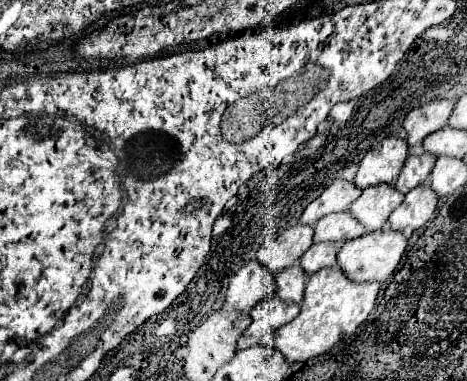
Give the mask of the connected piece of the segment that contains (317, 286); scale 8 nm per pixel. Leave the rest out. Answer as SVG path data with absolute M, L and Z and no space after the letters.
M338 266L322 268L308 278L302 312L292 322L284 324L274 334L276 348L288 362L308 362L332 350L340 340L352 336L354 330L366 320L378 296L378 282L352 282Z

